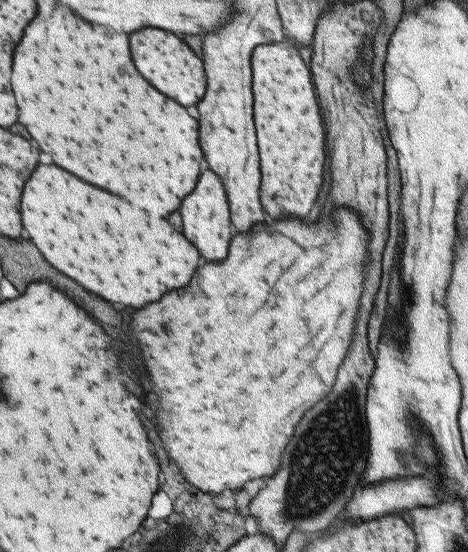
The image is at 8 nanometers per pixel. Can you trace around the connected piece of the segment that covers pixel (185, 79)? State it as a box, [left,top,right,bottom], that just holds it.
[130,28,207,106]

